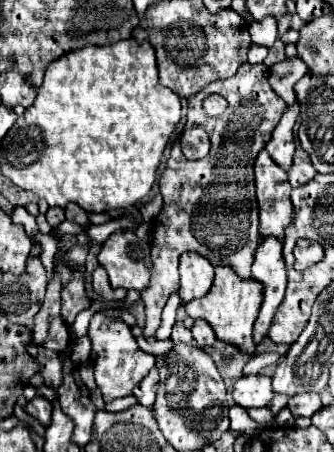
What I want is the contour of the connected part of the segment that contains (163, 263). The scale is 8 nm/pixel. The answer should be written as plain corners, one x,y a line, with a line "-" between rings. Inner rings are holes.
244,63
230,79
220,79
204,87
188,99
186,127
200,125
208,131
212,149
208,157
190,161
182,155
180,147
172,147
166,169
160,175
160,193
164,207
152,225
152,277
140,299
146,307
144,335
154,335
160,327
160,313
168,297
178,291
178,259
186,251
202,253
210,263
232,267
240,279
250,277
254,251
260,243
258,237
258,203
254,187
254,159
266,147
272,131
276,129
286,109
268,83
268,67
264,63
-
218,93
228,101
228,109
220,117
208,117
202,101

